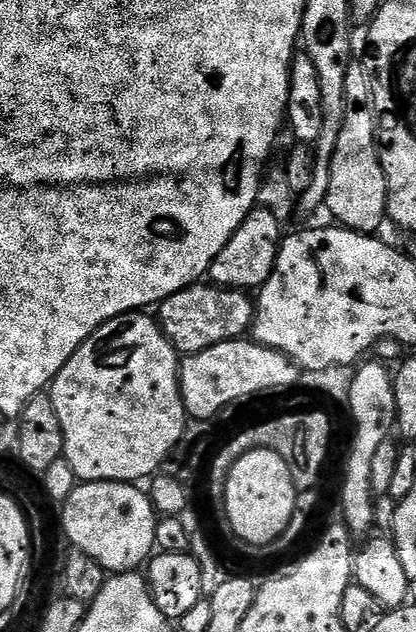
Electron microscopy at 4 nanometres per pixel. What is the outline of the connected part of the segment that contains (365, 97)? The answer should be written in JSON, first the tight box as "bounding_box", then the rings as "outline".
{"bounding_box":[325,62,387,235],"outline":[[[352,62],[345,77],[345,117],[341,125],[341,133],[337,137],[337,149],[333,153],[331,162],[331,180],[329,181],[329,193],[325,204],[326,210],[331,210],[331,215],[336,224],[346,227],[349,231],[360,231],[362,235],[378,232],[378,227],[387,219],[387,178],[383,172],[383,166],[379,160],[379,148],[377,146],[377,116],[373,110],[373,79],[368,68]]]}

